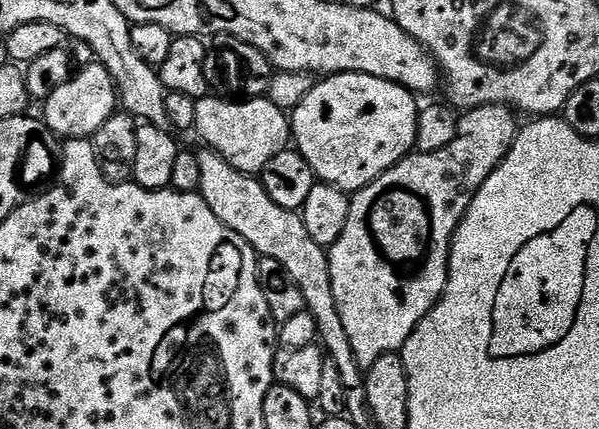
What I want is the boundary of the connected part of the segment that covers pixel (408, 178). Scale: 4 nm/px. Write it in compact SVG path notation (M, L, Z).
M474 107L473 110L459 115L459 128L457 137L453 137L453 142L445 149L437 153L408 154L407 158L399 160L397 165L386 168L383 174L376 175L372 183L351 195L351 208L349 209L349 221L345 221L345 233L341 233L338 241L329 249L331 261L331 280L333 281L333 297L337 301L337 313L341 313L341 325L345 325L345 333L349 337L349 345L353 345L353 357L357 357L359 364L363 368L369 368L377 357L385 357L402 352L405 341L417 329L417 325L428 313L435 308L443 291L447 287L447 262L451 259L451 239L455 236L455 231L459 228L459 222L463 219L463 214L467 211L467 206L473 201L475 192L497 169L497 165L509 153L516 135L519 134L520 124L515 123L516 112L509 107Z

